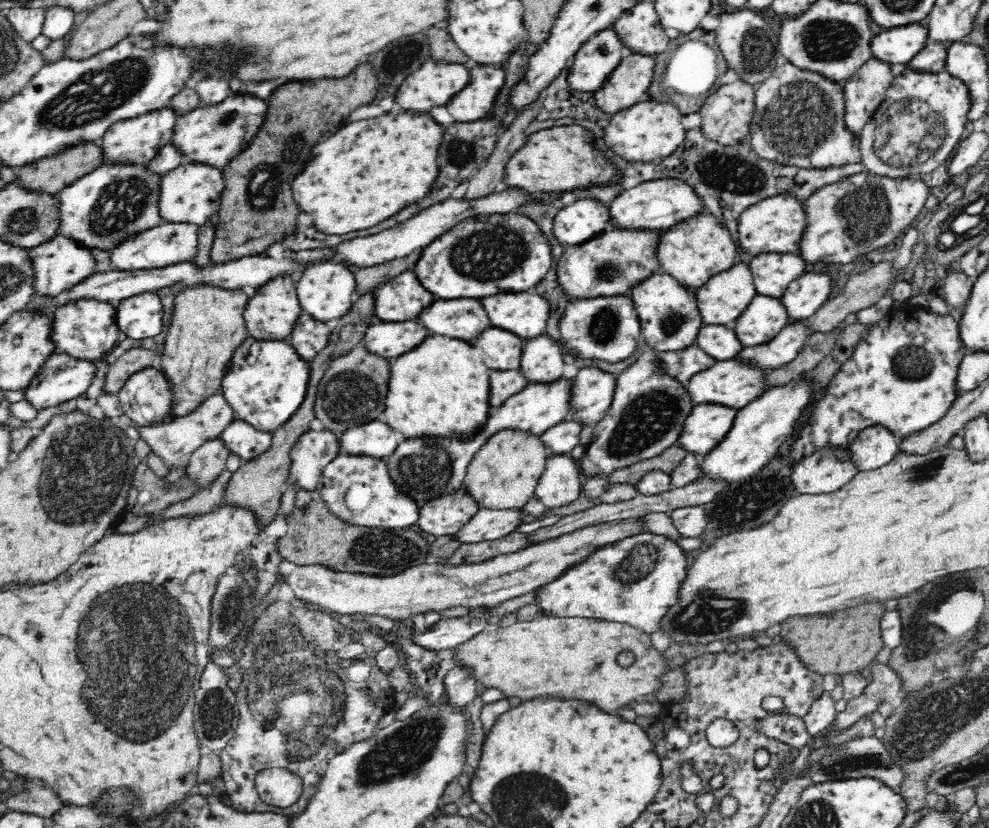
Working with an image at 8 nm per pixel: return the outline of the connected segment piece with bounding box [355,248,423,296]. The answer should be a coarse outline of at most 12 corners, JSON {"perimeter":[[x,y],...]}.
{"perimeter":[[423,248],[384,264],[356,268],[357,296],[415,270]]}

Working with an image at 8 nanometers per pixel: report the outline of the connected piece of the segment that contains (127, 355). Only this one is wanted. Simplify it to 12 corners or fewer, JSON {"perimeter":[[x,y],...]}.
{"perimeter":[[134,348],[110,365],[103,391],[118,394],[137,370],[152,367],[159,349]]}

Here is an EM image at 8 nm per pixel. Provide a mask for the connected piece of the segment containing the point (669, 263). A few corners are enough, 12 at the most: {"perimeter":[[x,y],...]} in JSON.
{"perimeter":[[716,216],[663,231],[662,272],[687,287],[738,263],[740,248]]}

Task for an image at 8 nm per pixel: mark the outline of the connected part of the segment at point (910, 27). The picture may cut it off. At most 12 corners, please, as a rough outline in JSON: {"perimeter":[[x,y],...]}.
{"perimeter":[[926,22],[882,30],[875,57],[905,66],[930,40]]}

